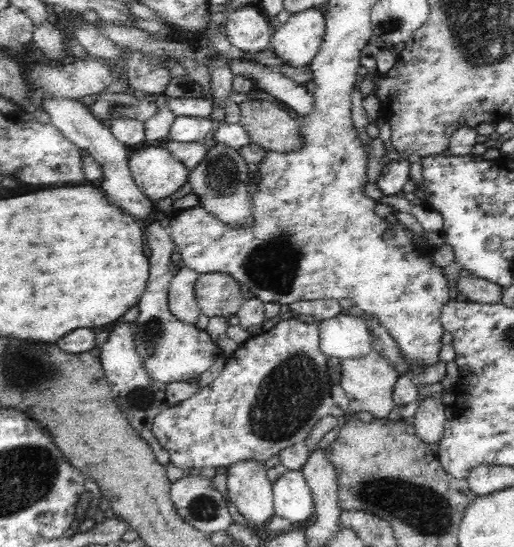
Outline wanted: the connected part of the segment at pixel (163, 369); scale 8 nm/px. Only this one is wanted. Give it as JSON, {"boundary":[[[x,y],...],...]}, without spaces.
{"boundary":[[[155,221],[143,229],[145,243],[151,249],[149,283],[145,287],[145,293],[141,297],[139,305],[139,317],[135,320],[136,353],[143,361],[143,369],[147,376],[163,384],[187,383],[191,379],[200,377],[206,372],[220,356],[223,356],[222,347],[210,337],[205,329],[199,329],[196,325],[186,325],[183,320],[178,320],[171,313],[168,303],[170,281],[175,275],[178,266],[173,264],[173,243],[170,231],[161,226],[160,221]]]}

